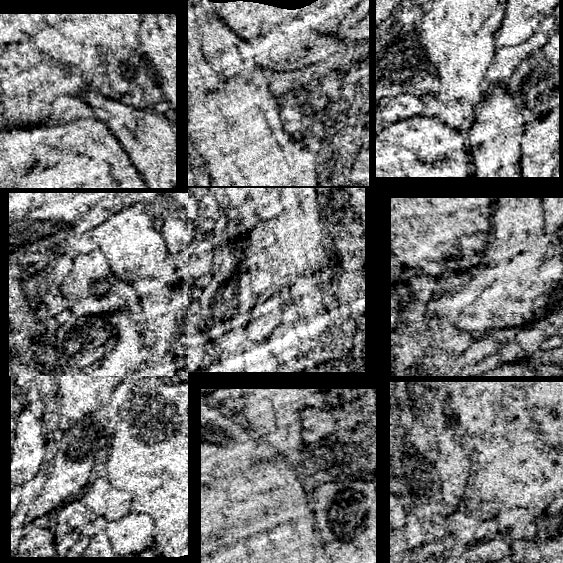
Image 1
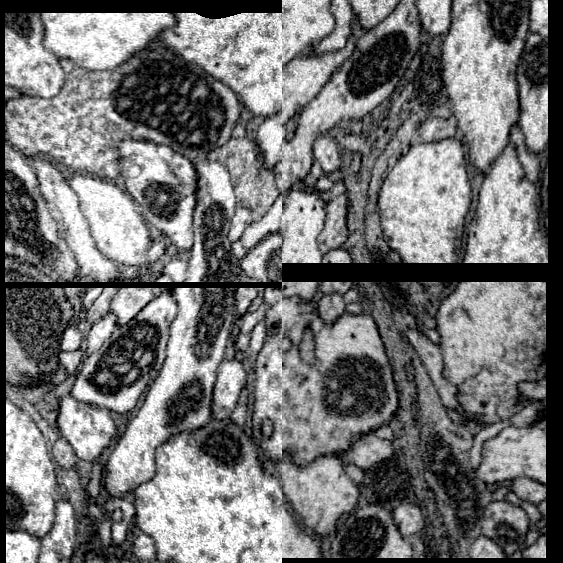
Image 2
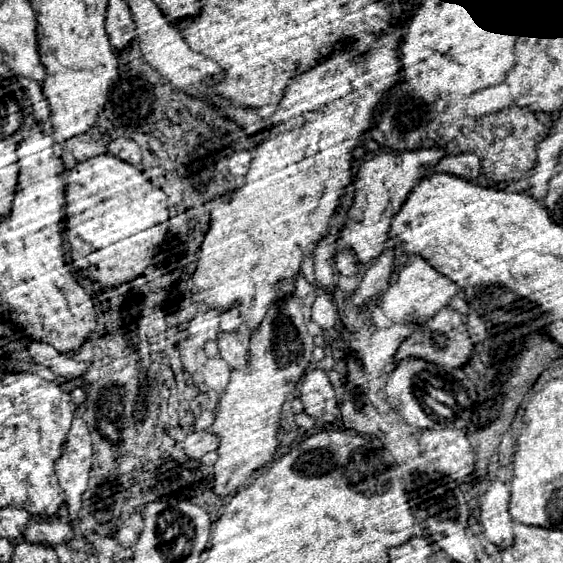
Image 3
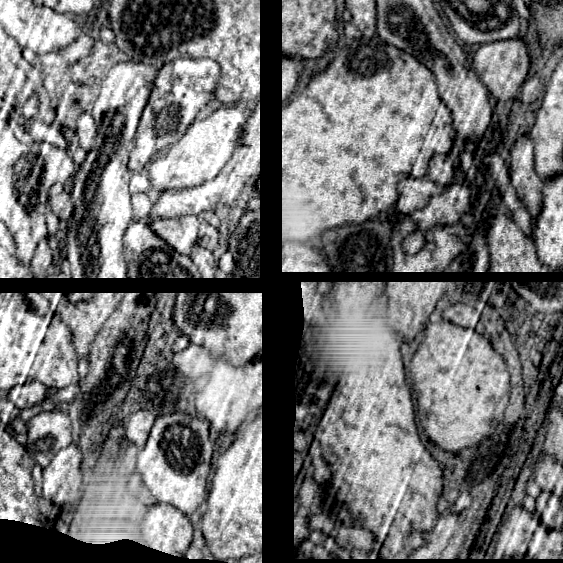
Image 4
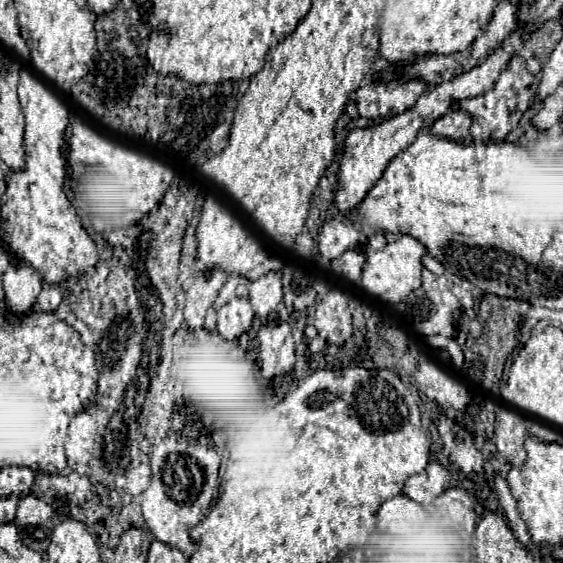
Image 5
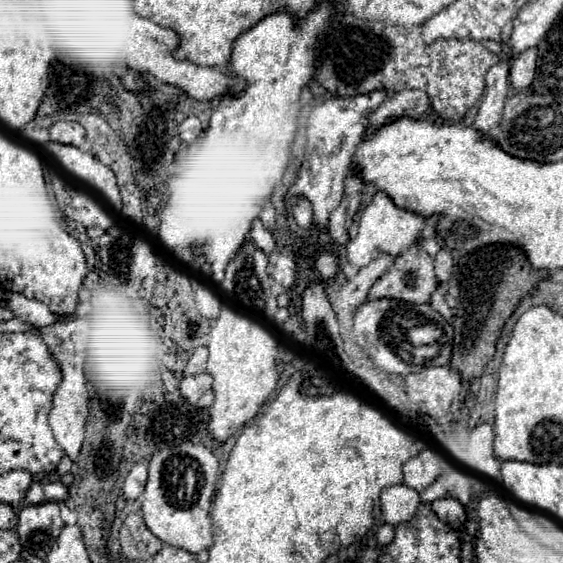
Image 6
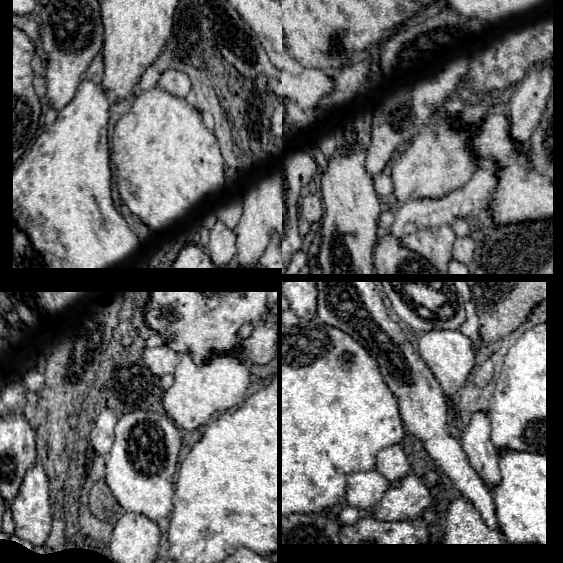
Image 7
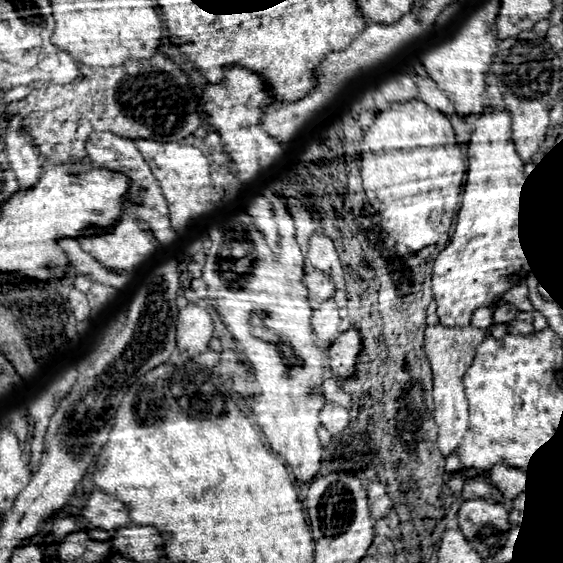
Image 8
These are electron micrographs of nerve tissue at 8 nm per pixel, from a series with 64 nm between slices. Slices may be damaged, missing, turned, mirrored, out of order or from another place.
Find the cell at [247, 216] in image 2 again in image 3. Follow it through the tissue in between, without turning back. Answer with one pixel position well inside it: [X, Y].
[345, 262]

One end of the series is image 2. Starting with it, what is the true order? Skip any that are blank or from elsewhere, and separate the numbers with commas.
2, 4, 7, 8, 6, 3, 1, 5

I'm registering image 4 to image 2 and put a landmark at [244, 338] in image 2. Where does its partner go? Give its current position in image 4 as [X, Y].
[51, 253]

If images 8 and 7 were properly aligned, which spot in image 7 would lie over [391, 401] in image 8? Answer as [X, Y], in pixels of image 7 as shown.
[113, 325]

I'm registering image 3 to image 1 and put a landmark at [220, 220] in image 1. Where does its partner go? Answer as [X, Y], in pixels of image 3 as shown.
[311, 275]

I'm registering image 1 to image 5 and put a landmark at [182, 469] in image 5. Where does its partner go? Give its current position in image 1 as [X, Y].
[347, 506]

